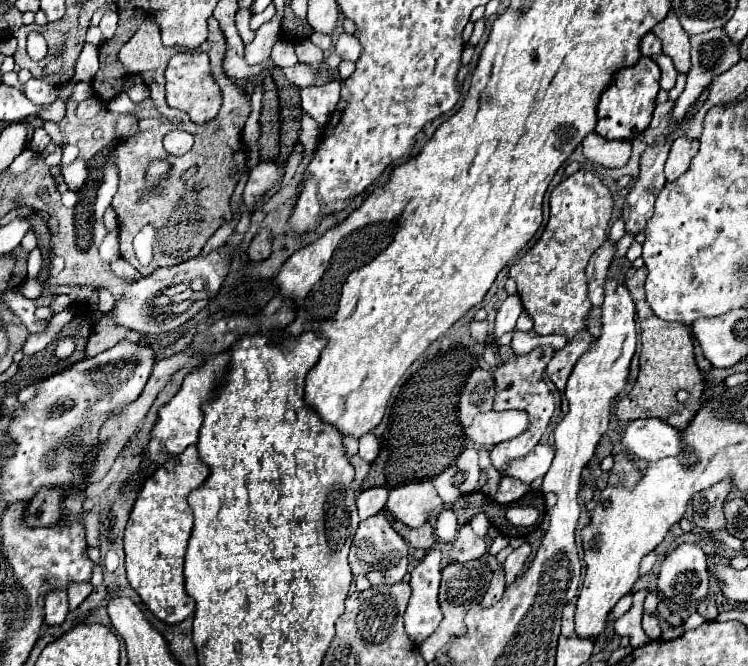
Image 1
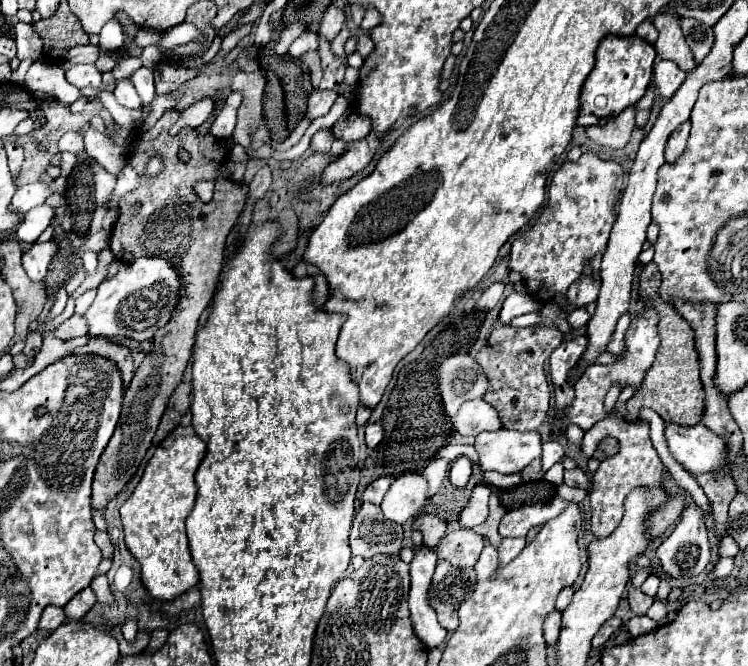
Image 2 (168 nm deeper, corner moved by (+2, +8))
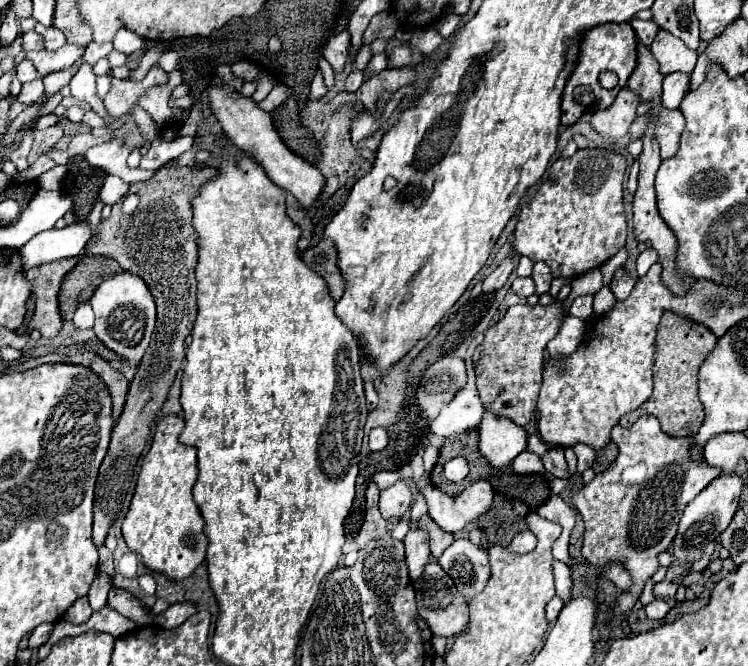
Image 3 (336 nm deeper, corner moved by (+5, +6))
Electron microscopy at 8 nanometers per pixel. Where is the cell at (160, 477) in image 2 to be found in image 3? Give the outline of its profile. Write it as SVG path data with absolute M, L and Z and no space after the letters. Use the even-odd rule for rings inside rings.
M167 414L157 424L151 448L141 464L131 508L123 522L123 538L125 538L127 546L133 552L141 554L143 564L147 568L151 568L155 572L163 572L173 580L185 580L187 576L191 576L191 572L205 560L205 550L207 550L207 536L203 532L205 522L203 522L203 516L201 516L201 512L193 500L193 492L191 492L195 478L197 478L197 448L179 444L177 438L179 438L183 426L185 426L185 422L177 414Z

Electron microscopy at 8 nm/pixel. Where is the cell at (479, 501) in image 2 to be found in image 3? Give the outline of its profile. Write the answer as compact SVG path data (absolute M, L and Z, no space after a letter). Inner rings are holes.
M477 480L457 496L441 492L437 486L427 484L423 496L429 506L429 516L447 532L459 532L489 512L493 502L493 488L487 480Z

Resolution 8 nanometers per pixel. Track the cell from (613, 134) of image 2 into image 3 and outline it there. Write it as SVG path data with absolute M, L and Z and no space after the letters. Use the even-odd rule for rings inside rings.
M625 86L623 92L619 92L615 102L611 104L611 108L593 114L591 118L593 128L605 138L619 138L627 134L629 126L637 116L639 102L641 102L639 96L635 96L635 92L631 92L631 88Z

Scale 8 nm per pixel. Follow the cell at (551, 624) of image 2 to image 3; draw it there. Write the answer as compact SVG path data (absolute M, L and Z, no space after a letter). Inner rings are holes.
M553 596L553 598L549 600L549 604L547 604L547 620L549 620L551 626L555 624L555 620L557 620L561 608L563 608L563 600L561 600L559 596Z

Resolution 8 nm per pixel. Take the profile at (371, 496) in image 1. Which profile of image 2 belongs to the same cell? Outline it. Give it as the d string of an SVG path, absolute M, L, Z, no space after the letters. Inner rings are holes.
M382 476L382 478L374 480L374 482L364 490L362 502L374 502L374 504L378 506L378 504L382 502L386 490L390 488L390 484L392 484L392 478L390 478L390 476Z

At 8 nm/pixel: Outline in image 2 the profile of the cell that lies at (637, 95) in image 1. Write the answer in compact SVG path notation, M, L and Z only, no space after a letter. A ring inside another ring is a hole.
M606 36L596 52L596 66L582 88L582 110L578 116L578 126L606 124L612 116L618 116L622 110L636 106L652 82L654 58L654 46L638 36Z

